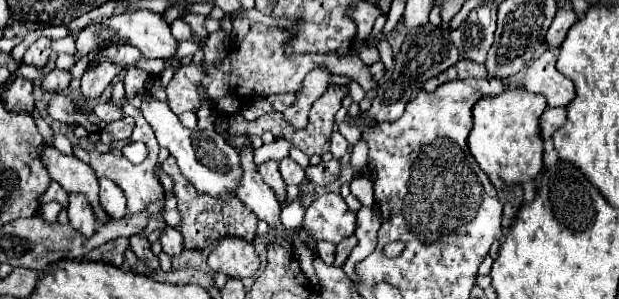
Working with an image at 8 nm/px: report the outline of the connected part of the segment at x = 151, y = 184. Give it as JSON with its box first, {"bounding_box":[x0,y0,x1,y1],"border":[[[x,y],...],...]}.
{"bounding_box":[73,101,167,213],"border":[[[125,101],[125,103],[123,103],[123,113],[129,115],[129,117],[133,117],[135,121],[131,139],[135,138],[136,140],[144,142],[148,148],[147,159],[145,159],[143,163],[133,165],[133,163],[127,161],[125,157],[115,157],[113,153],[99,153],[99,151],[95,151],[95,149],[87,151],[87,149],[81,149],[81,147],[77,147],[77,145],[75,145],[73,149],[75,149],[75,155],[77,155],[81,161],[85,161],[87,165],[93,167],[93,171],[97,173],[97,177],[109,177],[109,179],[113,179],[113,181],[123,189],[123,193],[125,193],[125,197],[127,197],[127,209],[129,209],[129,213],[141,213],[141,211],[145,211],[145,207],[149,207],[149,203],[153,203],[153,199],[161,199],[161,201],[167,199],[167,191],[165,191],[165,187],[161,185],[161,181],[157,179],[157,175],[155,175],[155,165],[157,165],[157,155],[159,155],[159,143],[157,143],[157,137],[155,137],[153,129],[149,127],[149,123],[145,120],[145,117],[141,115],[141,111],[139,111],[137,107],[133,107],[131,103]]]}

